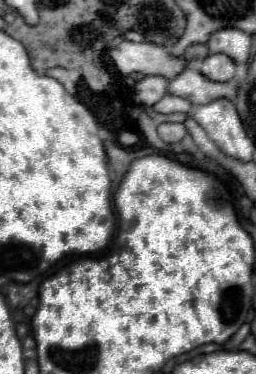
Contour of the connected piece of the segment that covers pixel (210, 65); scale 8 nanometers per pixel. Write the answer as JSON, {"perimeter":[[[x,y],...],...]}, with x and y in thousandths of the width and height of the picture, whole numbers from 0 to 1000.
{"perimeter":[[[824,144],[785,166],[777,193],[832,219],[895,219],[918,198],[918,166],[895,150]]]}

